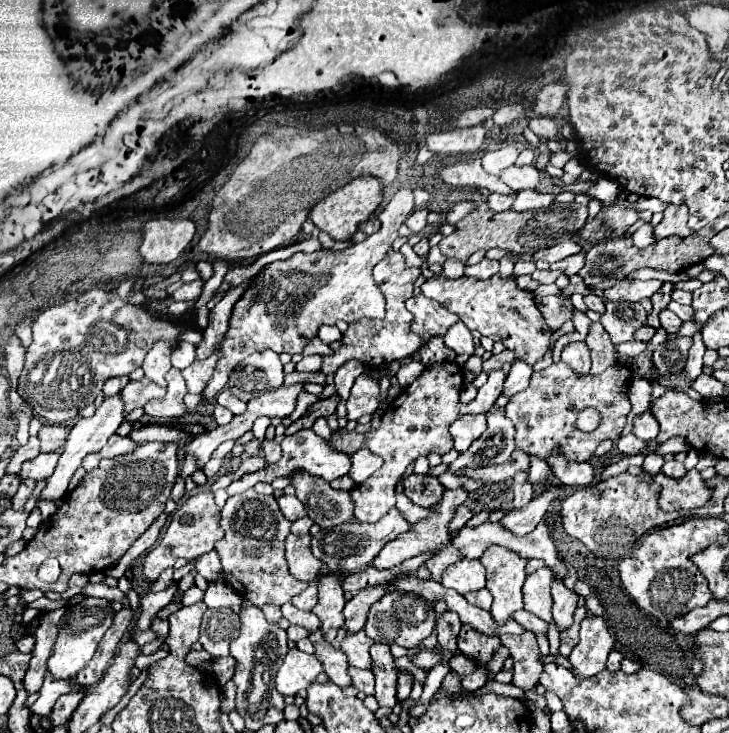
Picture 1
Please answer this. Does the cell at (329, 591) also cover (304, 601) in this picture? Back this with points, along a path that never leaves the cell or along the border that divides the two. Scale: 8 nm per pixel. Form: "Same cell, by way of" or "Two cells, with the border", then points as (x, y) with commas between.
Two cells, with the border (312, 611), (312, 608), (316, 606), (319, 600), (317, 582)

